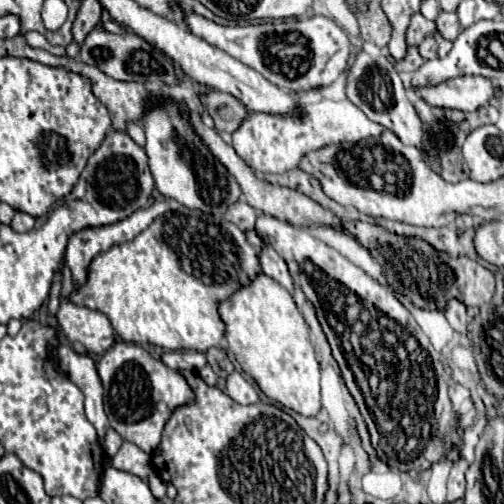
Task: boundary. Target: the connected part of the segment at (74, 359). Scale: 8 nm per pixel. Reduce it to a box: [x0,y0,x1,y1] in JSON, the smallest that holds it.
[56,344,108,440]

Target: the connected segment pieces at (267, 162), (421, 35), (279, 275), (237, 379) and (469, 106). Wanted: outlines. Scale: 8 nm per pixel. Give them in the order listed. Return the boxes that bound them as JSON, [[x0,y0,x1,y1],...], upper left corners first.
[[232,74,386,174],[406,12,440,46],[260,246,294,294],[226,372,260,404],[416,76,498,112]]

